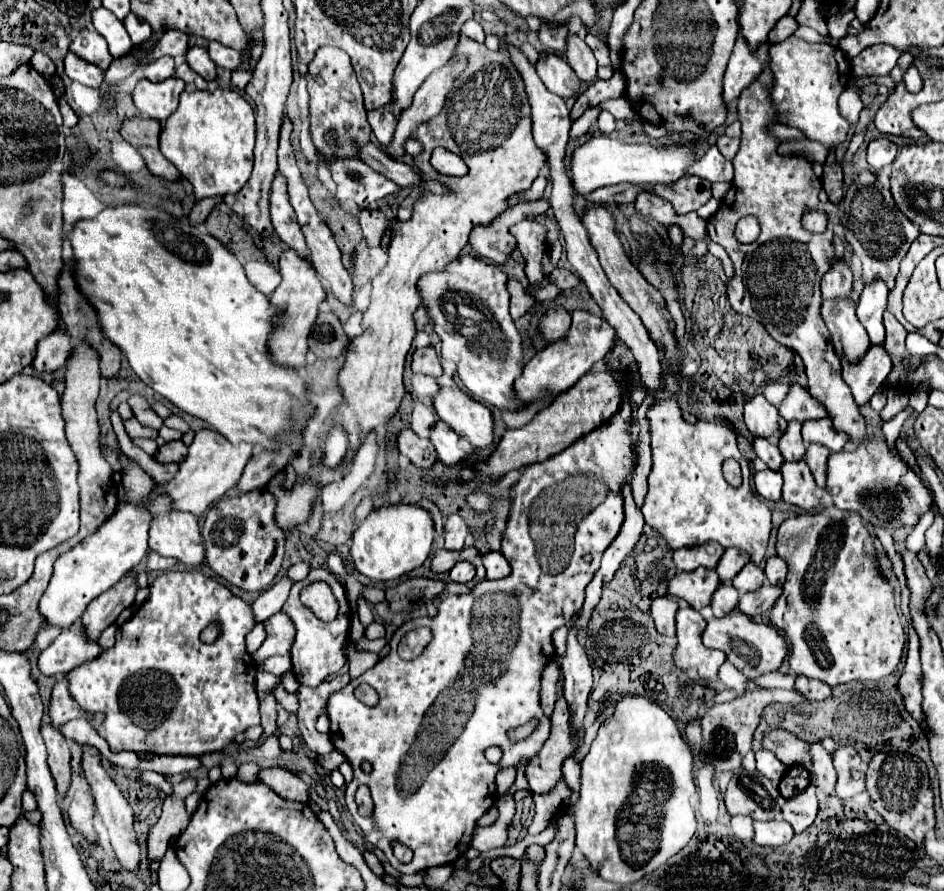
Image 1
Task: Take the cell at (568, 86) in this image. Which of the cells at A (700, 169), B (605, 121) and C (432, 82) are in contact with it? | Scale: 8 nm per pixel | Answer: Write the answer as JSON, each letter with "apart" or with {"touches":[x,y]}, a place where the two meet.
{"A":"apart","B":"apart","C":"apart"}

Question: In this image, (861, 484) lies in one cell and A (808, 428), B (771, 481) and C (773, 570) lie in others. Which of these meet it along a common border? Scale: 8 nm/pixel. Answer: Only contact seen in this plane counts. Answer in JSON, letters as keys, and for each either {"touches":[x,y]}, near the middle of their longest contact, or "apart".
{"A":{"touches":[839,450]},"B":"apart","C":"apart"}

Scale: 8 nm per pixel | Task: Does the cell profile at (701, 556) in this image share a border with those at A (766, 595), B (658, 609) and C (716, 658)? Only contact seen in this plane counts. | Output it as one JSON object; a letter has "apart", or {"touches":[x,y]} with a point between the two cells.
{"A":"apart","B":"apart","C":"apart"}

